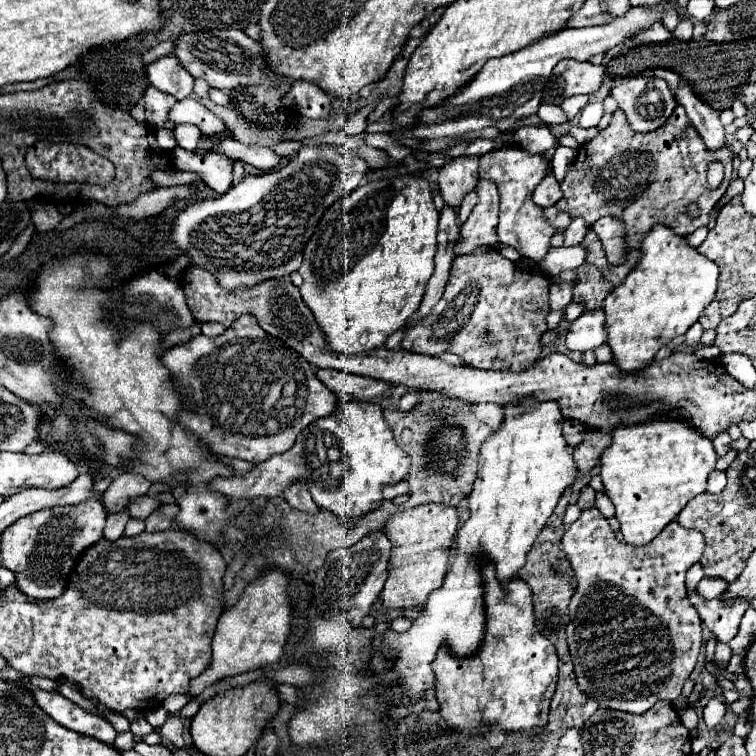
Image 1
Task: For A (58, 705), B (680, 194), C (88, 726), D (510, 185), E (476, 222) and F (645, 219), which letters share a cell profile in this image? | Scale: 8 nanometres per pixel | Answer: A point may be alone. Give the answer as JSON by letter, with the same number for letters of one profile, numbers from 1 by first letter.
{"A":1,"B":2,"C":1,"D":3,"E":4,"F":2}

